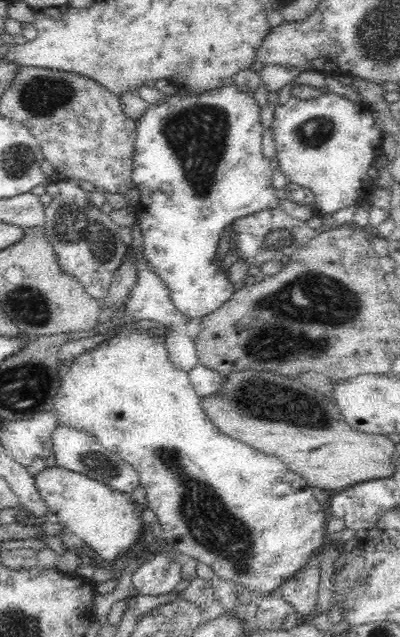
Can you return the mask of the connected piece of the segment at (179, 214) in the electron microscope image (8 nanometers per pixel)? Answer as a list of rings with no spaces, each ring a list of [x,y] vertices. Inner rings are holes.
[[[230,84],[198,94],[179,90],[158,103],[149,104],[136,122],[132,181],[140,192],[142,212],[137,215],[137,221],[143,237],[143,254],[151,269],[164,281],[176,309],[192,321],[214,313],[235,293],[234,284],[226,276],[228,271],[219,267],[223,229],[247,215],[279,207],[281,201],[272,187],[274,169],[262,156],[260,109],[254,93]],[[163,183],[173,185],[169,196],[160,190]]]

